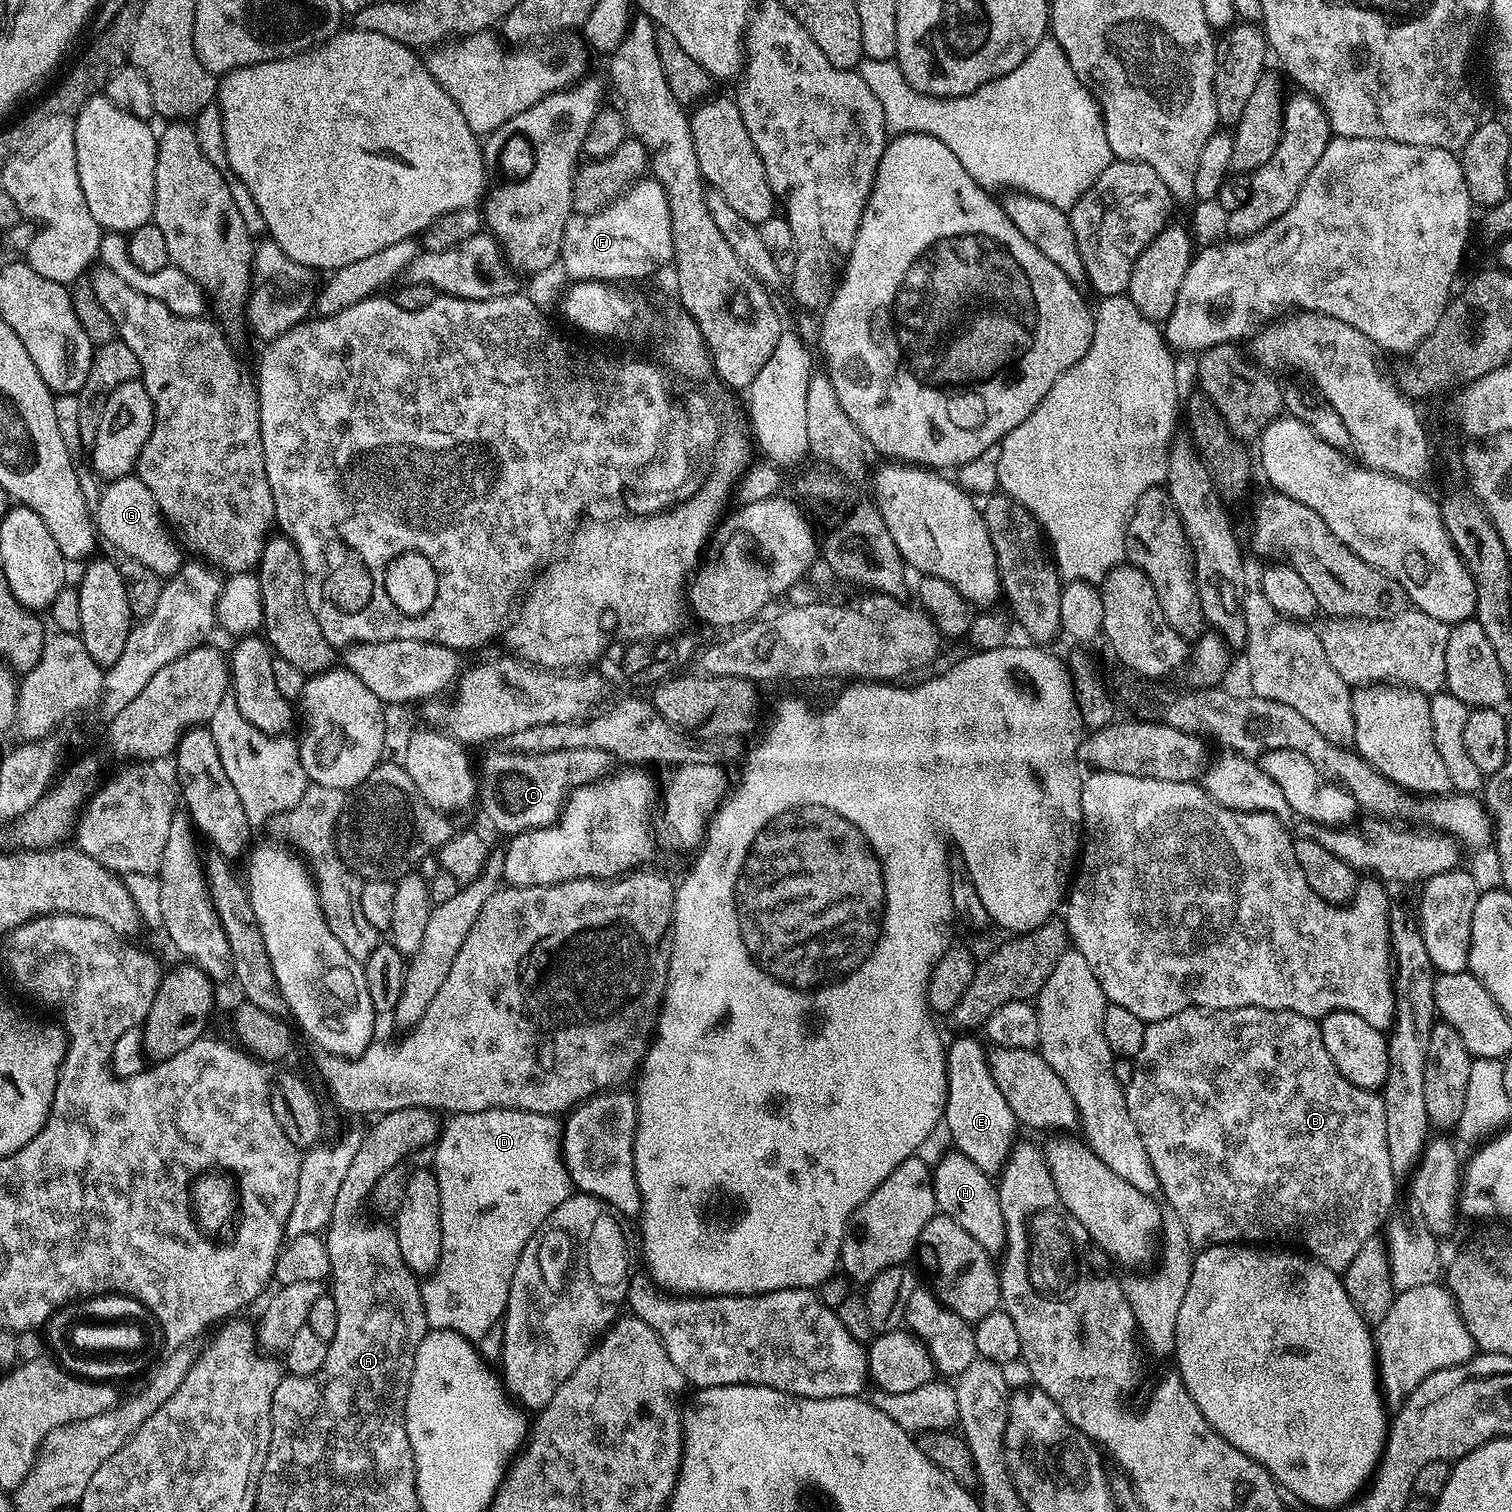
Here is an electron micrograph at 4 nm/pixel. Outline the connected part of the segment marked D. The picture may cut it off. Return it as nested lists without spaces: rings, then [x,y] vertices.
[[[491,1108],[481,1112],[457,1112],[451,1117],[449,1124],[443,1125],[442,1131],[434,1145],[436,1151],[436,1168],[434,1175],[440,1191],[440,1209],[442,1210],[442,1254],[436,1271],[420,1284],[420,1297],[424,1303],[424,1313],[428,1319],[429,1329],[445,1328],[450,1332],[456,1332],[470,1341],[480,1342],[480,1339],[499,1325],[504,1319],[504,1311],[508,1305],[510,1294],[510,1282],[514,1278],[514,1270],[518,1266],[518,1258],[530,1242],[532,1235],[546,1222],[546,1218],[566,1198],[573,1195],[572,1180],[568,1177],[568,1171],[564,1165],[562,1155],[562,1124],[556,1116],[543,1116],[537,1112],[519,1112],[513,1108]]]

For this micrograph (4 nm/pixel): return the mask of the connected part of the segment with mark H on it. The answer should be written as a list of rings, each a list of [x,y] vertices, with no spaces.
[[[949,1150],[937,1164],[932,1173],[932,1193],[936,1199],[937,1209],[943,1215],[954,1218],[978,1246],[982,1246],[989,1254],[1003,1253],[1006,1242],[1006,1222],[1002,1218],[1000,1205],[1000,1189],[966,1154]]]

